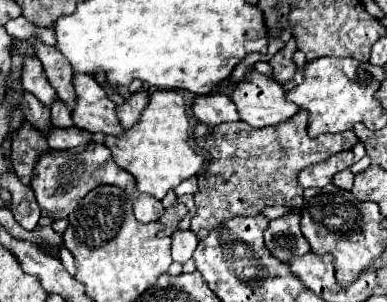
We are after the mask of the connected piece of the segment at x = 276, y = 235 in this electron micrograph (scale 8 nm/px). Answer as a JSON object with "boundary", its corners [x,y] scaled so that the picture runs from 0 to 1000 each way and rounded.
{"boundary":[[[752,699],[721,725],[705,725],[685,758],[685,818],[705,851],[716,851],[731,871],[757,844],[778,844],[798,831],[798,798],[783,785],[773,758],[773,732],[778,712]]]}

